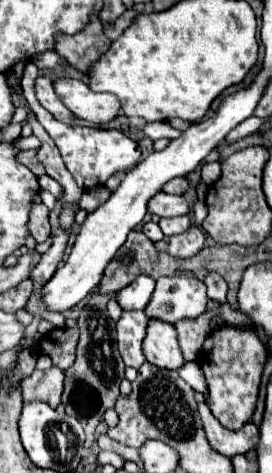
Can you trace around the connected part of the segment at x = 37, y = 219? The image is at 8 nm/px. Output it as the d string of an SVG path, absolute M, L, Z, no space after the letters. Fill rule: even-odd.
M32 203L30 213L30 235L36 239L36 243L44 243L50 237L50 221L48 221L48 209L44 203Z

